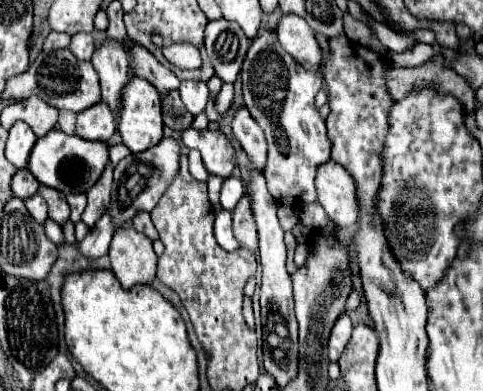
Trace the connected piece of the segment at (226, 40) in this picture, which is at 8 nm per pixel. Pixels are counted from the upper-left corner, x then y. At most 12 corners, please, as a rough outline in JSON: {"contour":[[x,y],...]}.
{"contour":[[209,21],[205,49],[217,77],[235,83],[247,51],[241,27]]}

